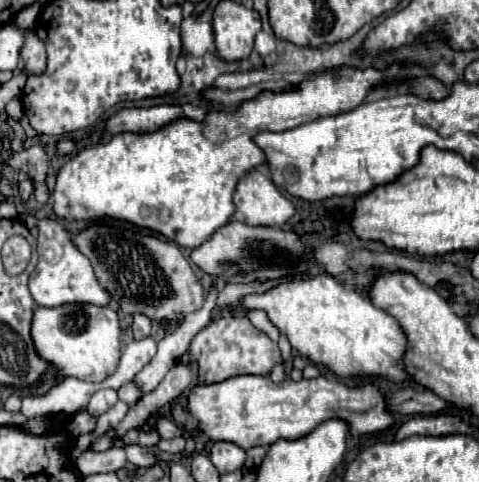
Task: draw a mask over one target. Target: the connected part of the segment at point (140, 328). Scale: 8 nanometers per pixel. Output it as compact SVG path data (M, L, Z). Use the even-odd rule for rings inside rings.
M134 316L134 324L132 324L134 340L142 340L150 336L150 328L152 328L152 322L146 320L146 316Z

